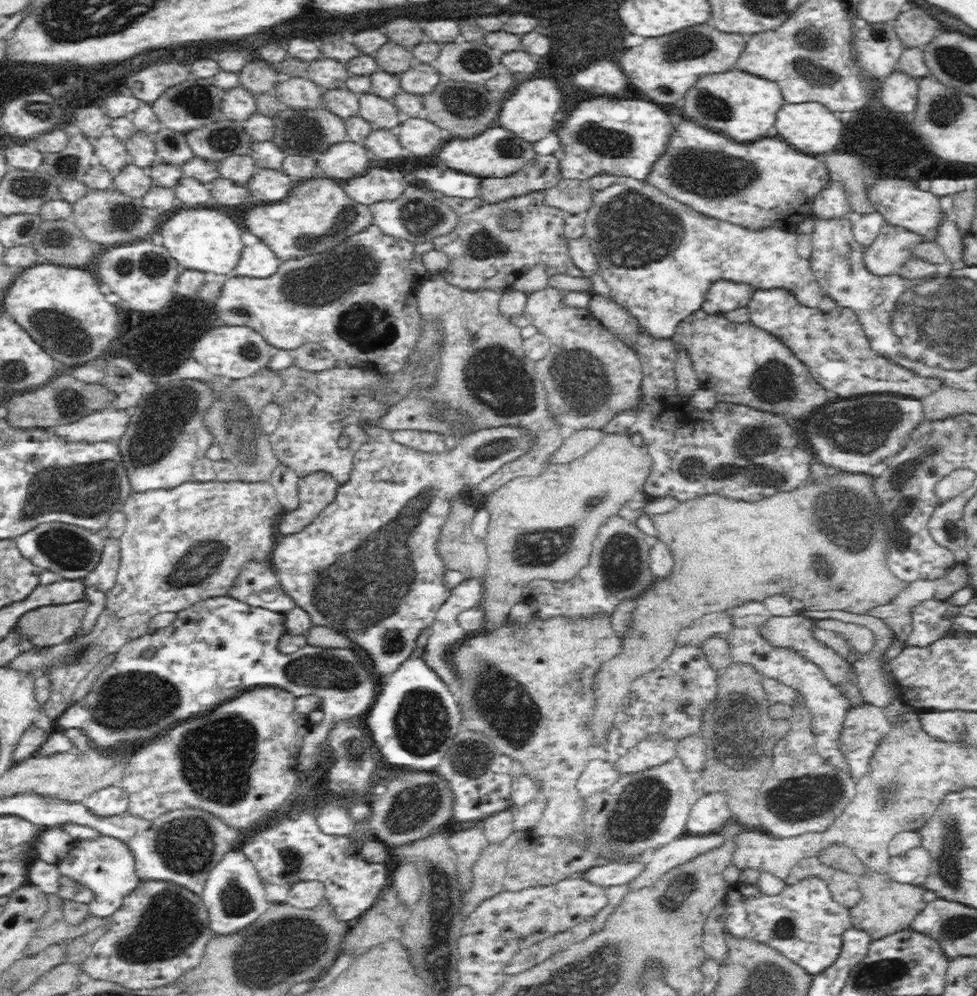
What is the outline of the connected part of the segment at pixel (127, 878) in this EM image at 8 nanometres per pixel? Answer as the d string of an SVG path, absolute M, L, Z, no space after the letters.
M102 835L93 841L78 840L77 845L57 867L64 876L79 881L92 890L95 898L88 905L91 914L100 918L114 915L124 904L124 899L143 883L136 874L135 860L128 847L108 835Z

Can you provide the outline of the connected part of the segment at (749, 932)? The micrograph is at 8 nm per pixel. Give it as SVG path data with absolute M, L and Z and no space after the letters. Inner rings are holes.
M820 878L802 879L788 885L778 893L770 895L760 891L756 896L748 886L730 890L726 894L726 904L720 916L721 928L725 936L734 940L751 940L773 948L792 964L800 966L809 975L819 975L839 958L843 946L843 935L852 927L849 908L835 901L827 883Z

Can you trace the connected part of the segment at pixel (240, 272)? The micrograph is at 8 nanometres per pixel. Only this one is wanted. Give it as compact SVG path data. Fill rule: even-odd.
M259 240L255 245L245 247L240 264L231 272L230 278L272 278L283 264L284 261Z

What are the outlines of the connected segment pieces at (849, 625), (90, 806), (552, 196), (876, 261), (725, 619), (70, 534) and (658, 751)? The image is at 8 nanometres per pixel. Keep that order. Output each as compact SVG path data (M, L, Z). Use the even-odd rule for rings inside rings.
M826 619L815 622L820 628L840 632L842 636L857 650L859 654L868 654L876 646L874 631L867 626L854 622L842 622L841 620Z
M114 785L95 792L83 805L96 817L113 817L126 813L127 798L124 789Z
M562 179L554 188L543 191L544 202L567 215L587 211L592 206L592 189L588 179Z
M886 224L878 238L865 248L863 260L868 271L875 276L896 275L921 241L920 235L908 229Z
M711 611L710 614L692 621L688 627L678 632L675 638L676 648L701 647L708 639L722 637L732 628L729 614L726 611Z
M60 522L40 524L14 539L24 558L43 570L56 572L68 580L82 580L100 564L105 538L80 526Z
M650 736L620 756L614 768L621 775L629 775L662 766L677 756L676 741L665 740L662 736Z

